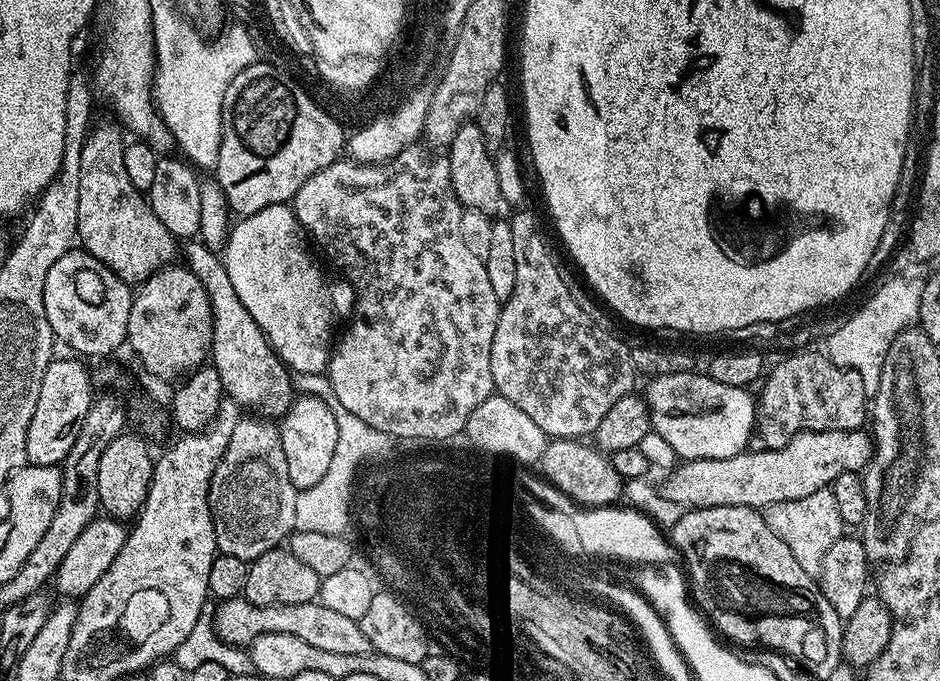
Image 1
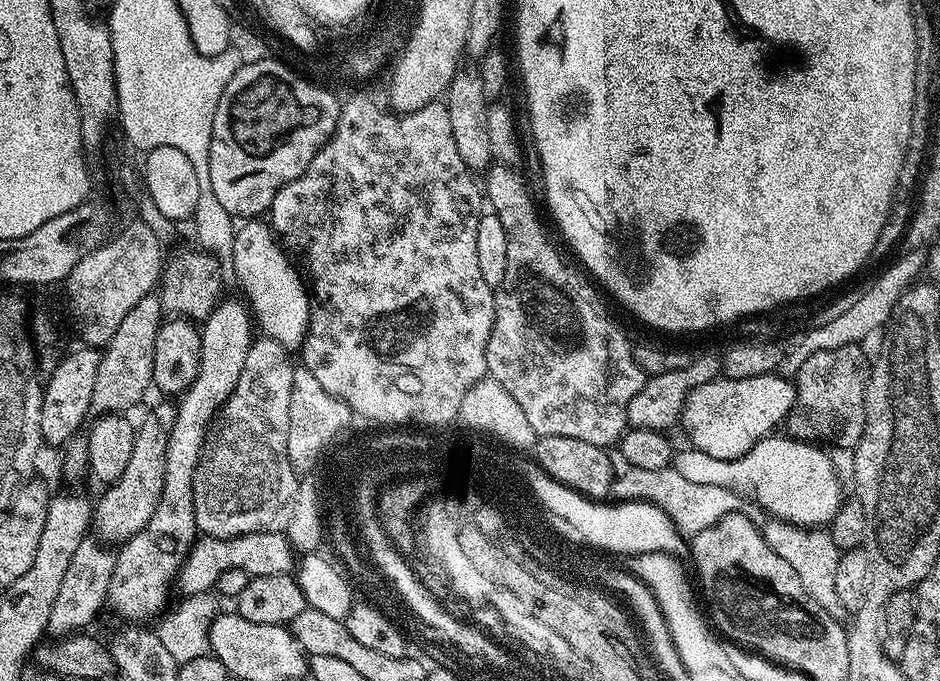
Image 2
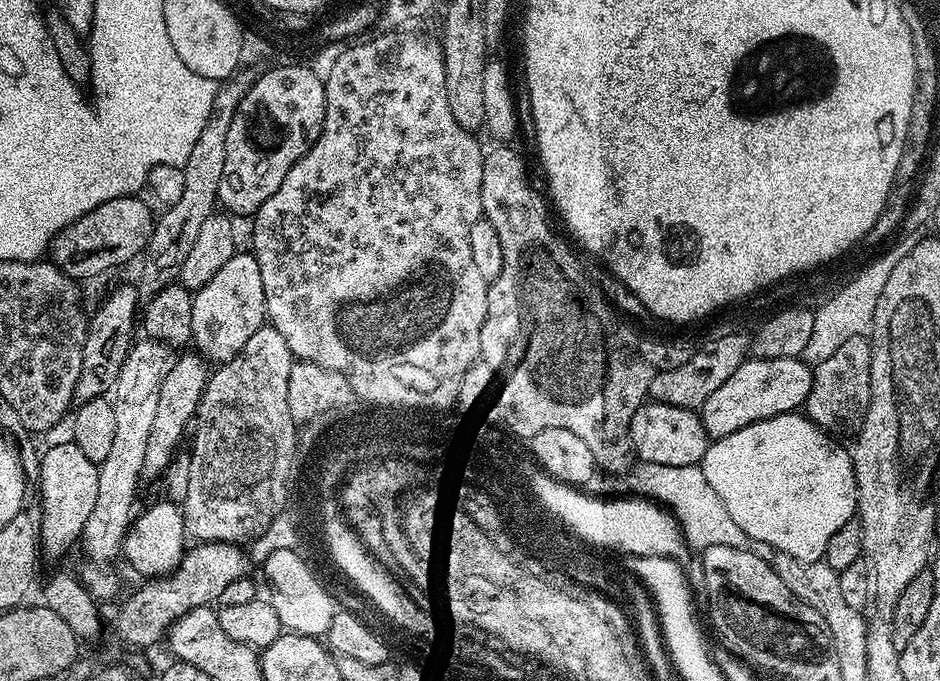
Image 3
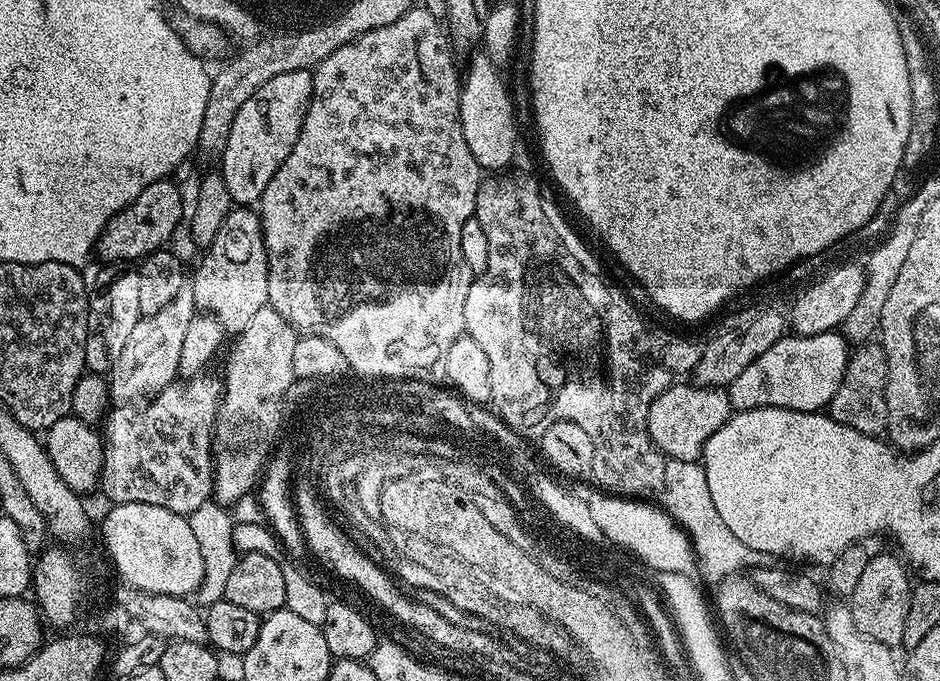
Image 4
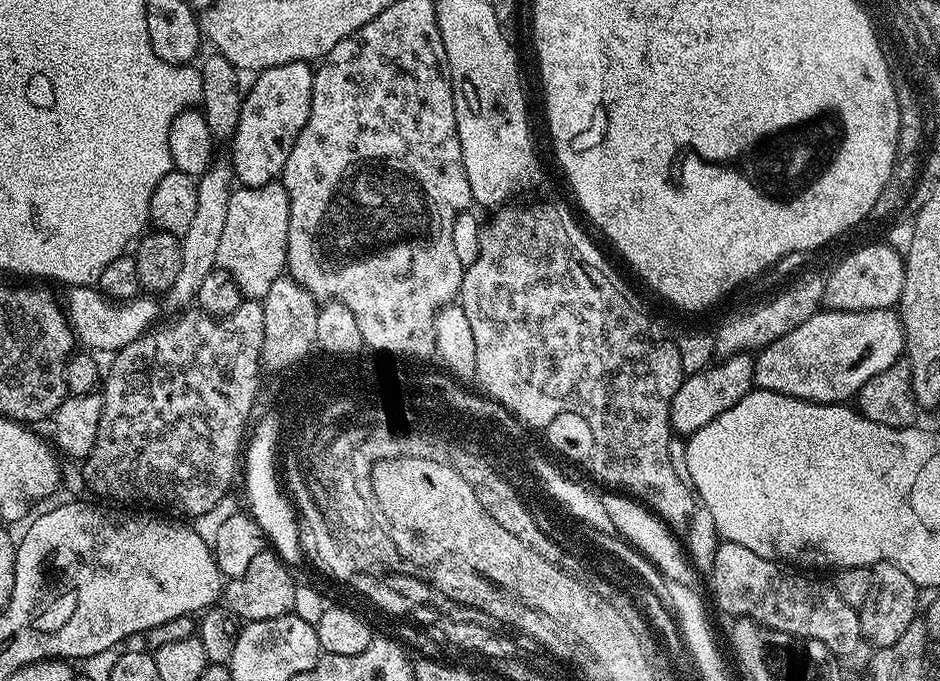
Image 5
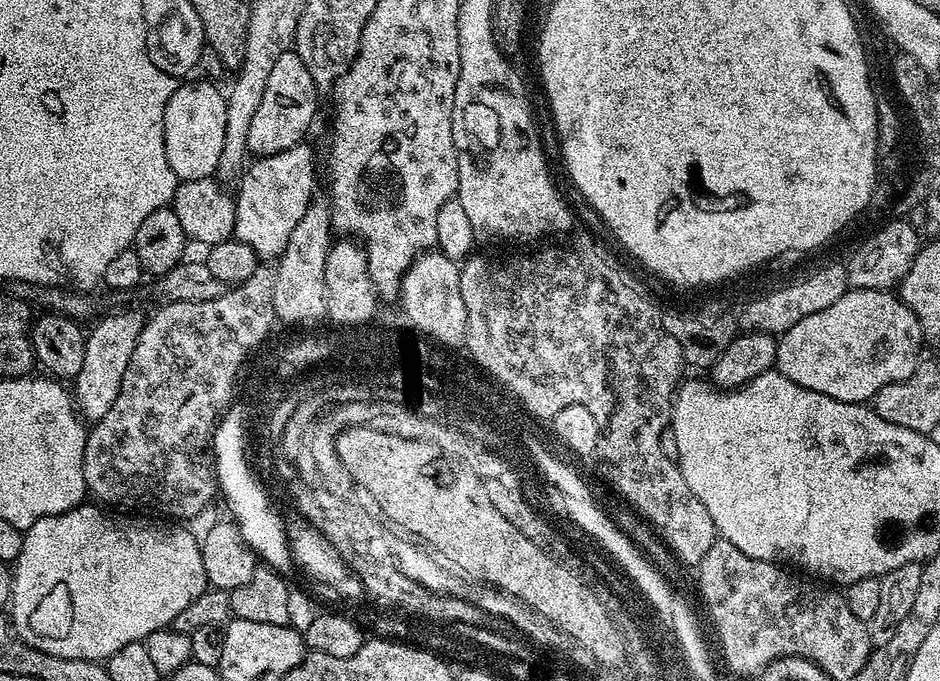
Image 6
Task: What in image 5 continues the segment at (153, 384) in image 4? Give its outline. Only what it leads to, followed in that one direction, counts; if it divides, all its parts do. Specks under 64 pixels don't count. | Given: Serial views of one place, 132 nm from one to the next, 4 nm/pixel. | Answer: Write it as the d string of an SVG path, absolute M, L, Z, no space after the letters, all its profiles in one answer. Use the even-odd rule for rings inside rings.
M213 159L205 172L196 180L198 207L195 208L194 218L190 221L190 230L186 230L180 242L182 266L178 269L178 278L171 290L166 293L169 313L176 314L187 309L195 301L196 292L201 288L206 274L210 274L218 267L216 262L218 245L222 239L224 223L226 223L226 206L230 202L230 194L233 190L232 166L227 159Z

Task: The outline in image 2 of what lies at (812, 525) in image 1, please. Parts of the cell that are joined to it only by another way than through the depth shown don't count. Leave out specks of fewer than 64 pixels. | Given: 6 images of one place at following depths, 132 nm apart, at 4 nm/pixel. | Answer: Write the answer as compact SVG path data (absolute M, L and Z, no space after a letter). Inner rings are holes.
M771 519L768 524L763 525L762 531L767 545L780 558L790 563L791 568L799 576L802 586L810 594L814 602L818 603L832 617L842 620L847 617L848 611L840 602L836 586L836 574L842 552L835 546L829 531L821 529L799 528L794 524Z

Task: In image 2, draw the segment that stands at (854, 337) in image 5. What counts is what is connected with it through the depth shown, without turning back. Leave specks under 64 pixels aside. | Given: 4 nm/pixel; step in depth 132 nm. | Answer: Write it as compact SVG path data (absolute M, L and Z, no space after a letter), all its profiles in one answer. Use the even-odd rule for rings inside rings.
M776 372L758 374L758 378L717 378L689 392L682 425L692 439L689 440L691 447L710 454L710 458L737 460L762 437L773 435L777 431L776 424L783 425L787 421L795 401L795 383Z

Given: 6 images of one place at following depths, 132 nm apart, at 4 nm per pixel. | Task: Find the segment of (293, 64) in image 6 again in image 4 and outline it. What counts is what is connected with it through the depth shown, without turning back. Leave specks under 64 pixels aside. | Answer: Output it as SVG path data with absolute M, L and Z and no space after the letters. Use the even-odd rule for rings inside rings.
M293 74L270 78L267 84L258 86L258 90L242 102L242 110L238 110L234 126L230 126L230 142L226 142L222 157L224 181L230 190L230 198L237 205L252 206L259 201L268 180L274 178L282 162L286 162L294 142L298 142L310 101L309 77Z

